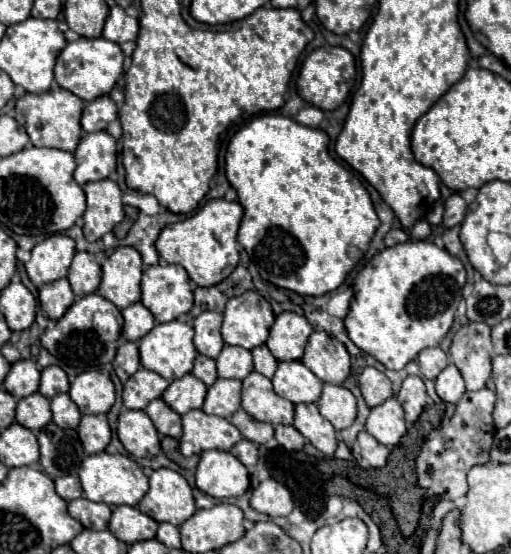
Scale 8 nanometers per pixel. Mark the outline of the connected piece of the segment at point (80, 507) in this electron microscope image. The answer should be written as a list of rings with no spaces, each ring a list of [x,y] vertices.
[[[88,498],[70,500],[68,502],[68,512],[84,528],[90,528],[90,530],[106,530],[108,528],[108,520],[112,516],[110,506],[106,506],[102,502],[92,502]]]

